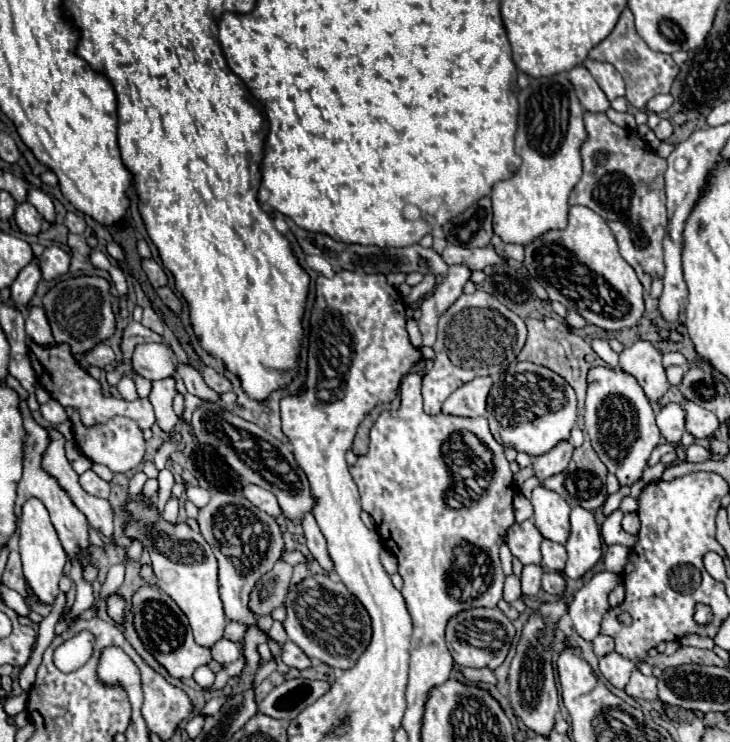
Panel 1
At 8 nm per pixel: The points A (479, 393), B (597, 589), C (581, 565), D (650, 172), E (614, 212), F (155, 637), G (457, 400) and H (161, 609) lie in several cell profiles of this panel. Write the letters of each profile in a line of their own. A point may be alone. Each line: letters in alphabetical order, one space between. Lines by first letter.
A G
B
C
D E
F H

